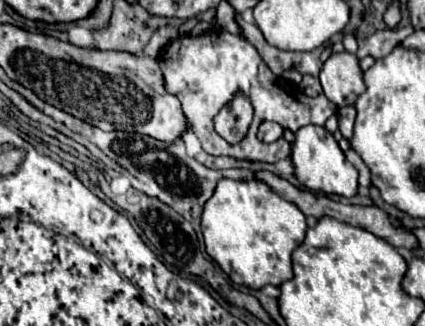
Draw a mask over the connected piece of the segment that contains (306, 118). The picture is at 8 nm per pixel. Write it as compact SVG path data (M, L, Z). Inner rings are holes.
M213 30L211 34L201 34L201 36L179 36L159 58L159 66L165 74L167 92L179 98L189 128L199 138L203 150L213 156L279 162L283 158L289 158L289 142L265 144L257 140L257 128L261 120L273 120L285 128L299 130L301 126L307 124L323 126L325 120L337 112L337 106L325 94L309 98L303 92L299 92L293 84L283 82L281 78L271 74L271 70L267 70L267 64L259 58L255 46L251 46L245 38L223 30ZM277 82L279 82L279 96L277 96ZM239 90L249 98L255 114L247 136L239 144L229 144L215 132L213 118L223 106L227 106L227 102L235 98Z

